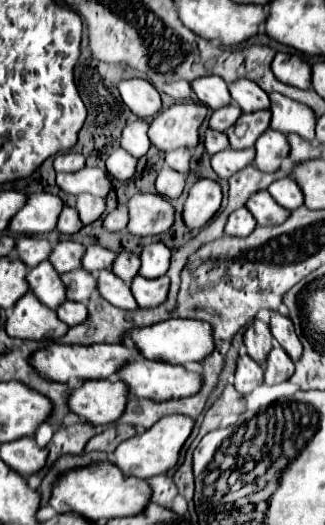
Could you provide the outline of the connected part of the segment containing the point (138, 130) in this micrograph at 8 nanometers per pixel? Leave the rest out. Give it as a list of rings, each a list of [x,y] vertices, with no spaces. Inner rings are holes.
[[[137,119],[133,123],[129,123],[123,131],[123,139],[121,139],[121,147],[131,153],[135,159],[141,159],[149,147],[151,147],[151,141],[147,137],[147,121],[143,119]]]

